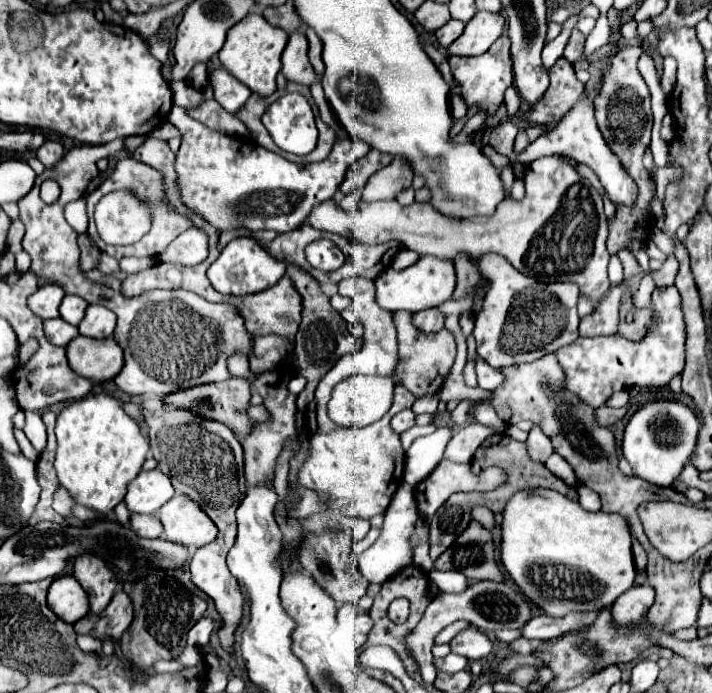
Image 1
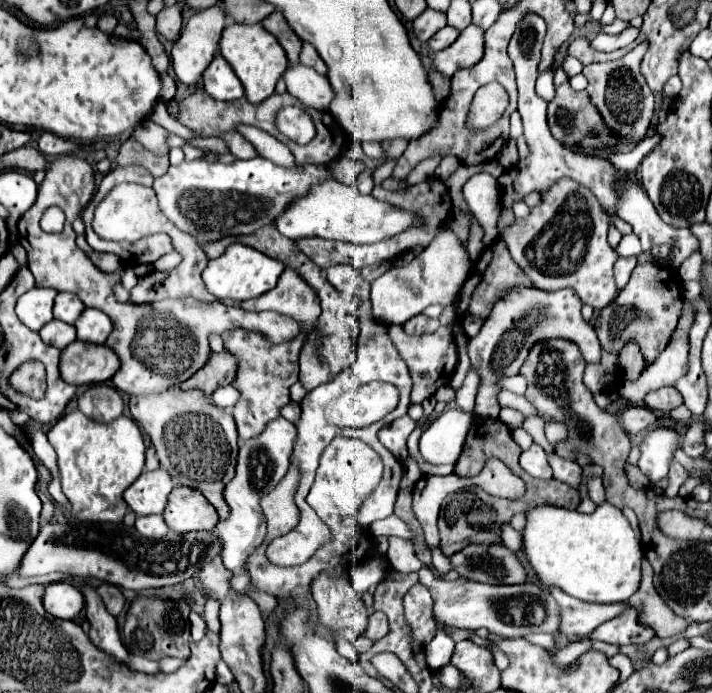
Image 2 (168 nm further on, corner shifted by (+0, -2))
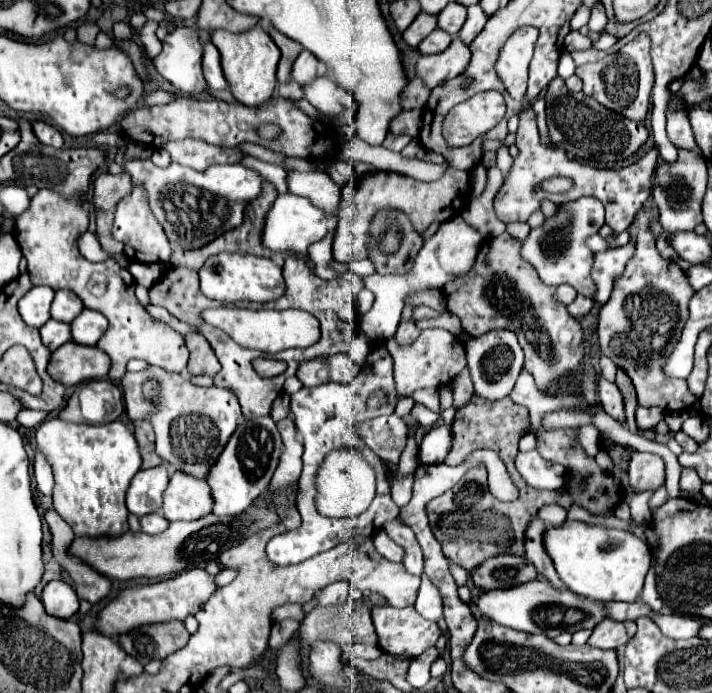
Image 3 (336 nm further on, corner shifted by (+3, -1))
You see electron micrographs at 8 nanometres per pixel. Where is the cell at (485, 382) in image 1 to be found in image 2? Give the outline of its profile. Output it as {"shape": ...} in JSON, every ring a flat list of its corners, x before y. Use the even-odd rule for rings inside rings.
{"shape":[[522,375,500,379,500,387,502,389,508,389,508,391,512,391,516,395,524,395,524,391,526,391,526,379]]}

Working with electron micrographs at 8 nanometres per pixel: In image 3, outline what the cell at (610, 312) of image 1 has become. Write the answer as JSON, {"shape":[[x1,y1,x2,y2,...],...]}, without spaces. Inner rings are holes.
{"shape":[[657,208,639,210,629,226,629,236,635,240,635,254,613,284,609,302,599,312,601,352,631,378,639,406,659,406,673,412,689,410,693,406,693,394,689,394,687,382,665,376,661,364,665,364,665,358,677,346,677,338,681,338,685,318,689,318,689,298,693,298,695,290,677,262,665,262,659,256,653,234,645,230,649,218,659,218]]}

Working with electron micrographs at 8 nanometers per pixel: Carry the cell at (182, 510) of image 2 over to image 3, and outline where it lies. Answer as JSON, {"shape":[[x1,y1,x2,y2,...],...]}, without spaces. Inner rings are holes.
{"shape":[[179,470,173,472,163,494,163,516,169,522,197,520,209,514,211,508,211,490,203,478,193,478,189,474,181,474]]}

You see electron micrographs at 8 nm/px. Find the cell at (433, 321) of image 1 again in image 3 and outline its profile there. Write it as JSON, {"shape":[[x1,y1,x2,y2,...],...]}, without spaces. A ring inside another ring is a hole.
{"shape":[[409,320,409,322,401,322,399,324,397,334,395,334,395,340,397,340,397,344,405,346,405,344,411,344,417,336,419,336,419,328,415,326,413,320]]}

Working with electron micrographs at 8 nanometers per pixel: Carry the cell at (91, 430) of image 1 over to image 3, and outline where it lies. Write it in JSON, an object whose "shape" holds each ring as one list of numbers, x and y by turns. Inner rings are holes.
{"shape":[[49,418,37,428,35,440,37,440,37,450,47,458,55,476,53,508,73,528,75,536,115,538,117,534,125,534,125,530,129,530,127,524,129,510,125,506,125,492,131,484,131,478,141,470,141,454,133,432,119,420,95,426,95,424,73,424,73,422]]}

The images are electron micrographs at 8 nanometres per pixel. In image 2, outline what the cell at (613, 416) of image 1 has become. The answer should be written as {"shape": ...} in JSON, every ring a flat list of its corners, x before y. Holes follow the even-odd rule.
{"shape":[[628,407,620,415,620,423,628,435,636,435,656,423,656,415,648,407]]}

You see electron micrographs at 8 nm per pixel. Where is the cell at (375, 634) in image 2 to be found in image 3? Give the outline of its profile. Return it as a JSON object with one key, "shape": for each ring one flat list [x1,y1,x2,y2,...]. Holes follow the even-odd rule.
{"shape":[[373,606,373,624,379,636,379,646,393,656,417,658,429,646,435,646,441,636,435,622,425,620,415,608]]}

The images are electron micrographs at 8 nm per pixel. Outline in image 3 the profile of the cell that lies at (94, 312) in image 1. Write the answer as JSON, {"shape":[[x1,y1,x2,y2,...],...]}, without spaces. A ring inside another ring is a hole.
{"shape":[[85,308,73,322,71,322,71,338,77,344,93,346,107,330,107,318,101,312]]}

